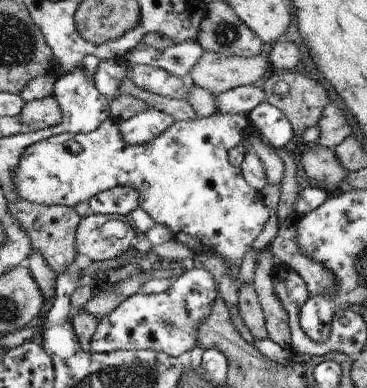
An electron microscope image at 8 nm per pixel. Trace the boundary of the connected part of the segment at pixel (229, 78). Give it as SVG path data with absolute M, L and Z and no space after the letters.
M204 51L188 80L203 91L223 94L241 85L253 85L271 70L266 54L254 57L231 56Z

